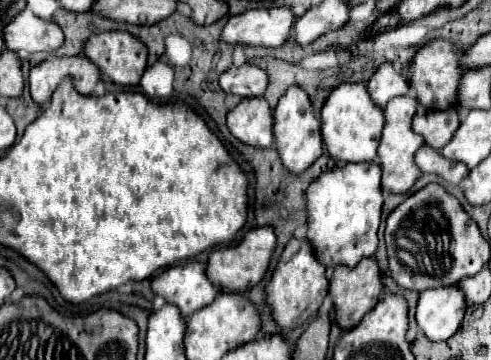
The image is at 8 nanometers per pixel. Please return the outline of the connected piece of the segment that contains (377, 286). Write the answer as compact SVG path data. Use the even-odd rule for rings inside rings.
M372 258L358 262L358 266L354 266L354 270L346 270L346 266L338 266L338 270L334 270L334 274L330 278L330 286L328 286L328 294L332 296L332 304L334 304L336 324L342 330L354 328L362 320L362 316L376 306L380 292L382 292L382 276Z

